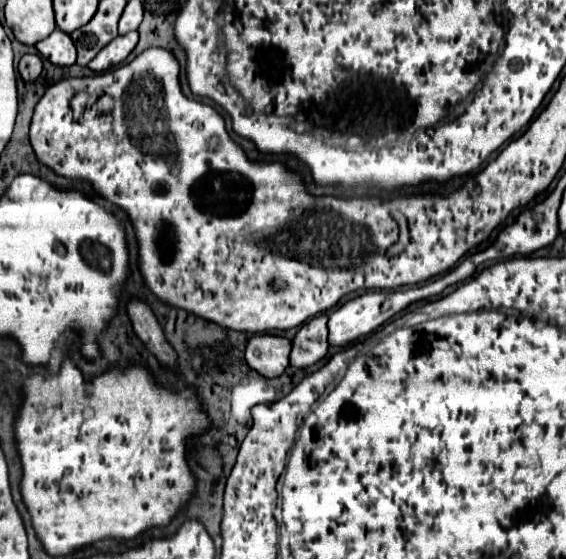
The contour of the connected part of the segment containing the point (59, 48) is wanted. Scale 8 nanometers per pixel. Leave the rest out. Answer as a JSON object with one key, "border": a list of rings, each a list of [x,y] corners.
{"border":[[[54,29],[50,37],[42,39],[40,43],[36,43],[36,49],[52,63],[52,65],[60,65],[60,67],[68,67],[76,63],[76,47],[70,39],[68,33]]]}

